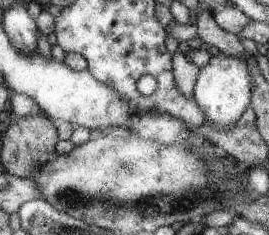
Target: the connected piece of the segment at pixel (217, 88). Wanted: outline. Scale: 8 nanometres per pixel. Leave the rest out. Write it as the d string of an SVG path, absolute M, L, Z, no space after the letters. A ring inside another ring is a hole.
M221 53L211 56L210 62L199 68L193 98L210 123L228 127L234 125L248 109L251 93L252 82L246 62Z

